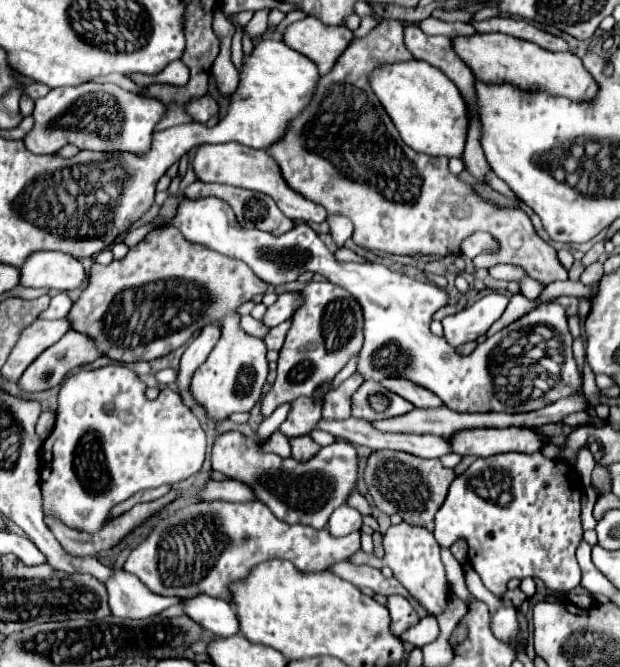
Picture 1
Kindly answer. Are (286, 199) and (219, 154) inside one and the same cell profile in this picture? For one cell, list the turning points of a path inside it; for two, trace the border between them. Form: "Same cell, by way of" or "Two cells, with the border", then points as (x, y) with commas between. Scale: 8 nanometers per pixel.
Same cell, by way of (250, 181)

